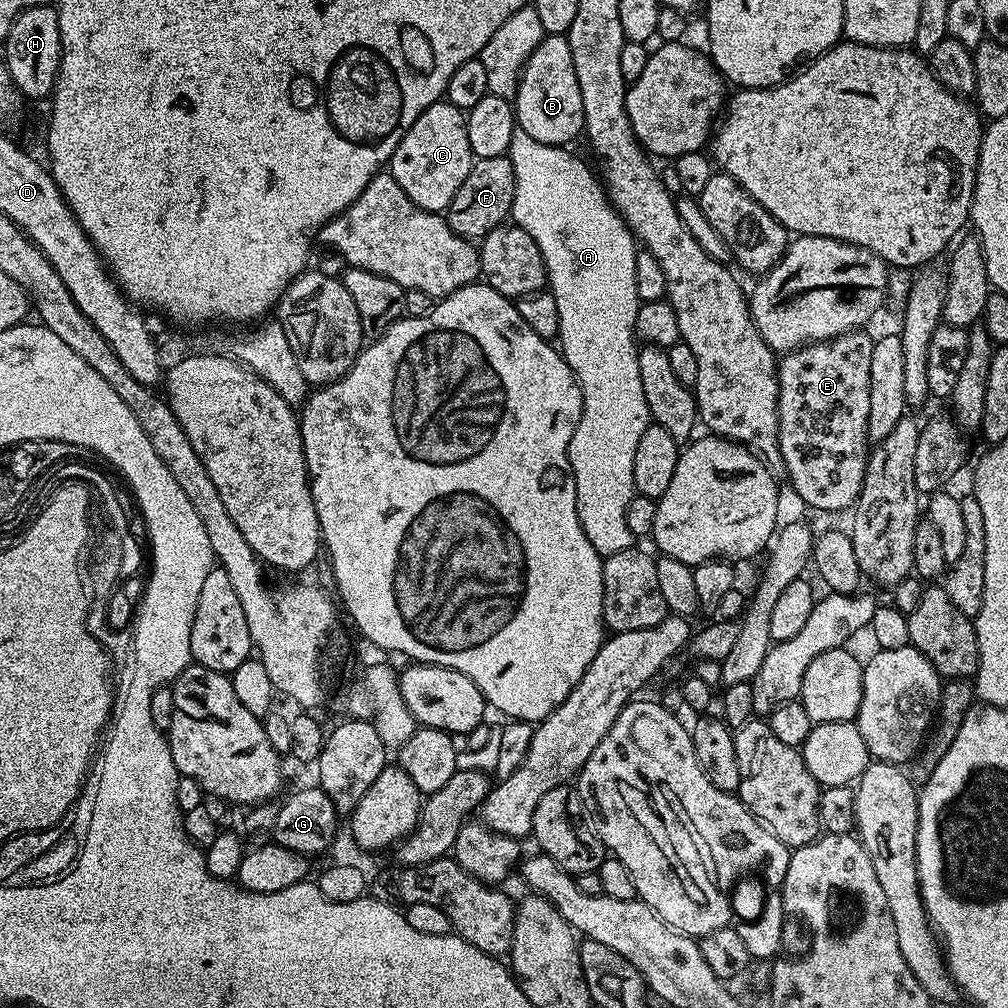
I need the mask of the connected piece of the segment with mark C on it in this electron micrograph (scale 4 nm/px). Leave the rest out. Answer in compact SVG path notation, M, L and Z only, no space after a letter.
M442 98L422 110L418 122L414 122L414 126L406 130L402 142L398 142L390 161L390 171L414 206L427 212L443 213L450 206L458 186L466 182L466 174L470 174L474 163L470 138L466 134L467 125L465 109Z

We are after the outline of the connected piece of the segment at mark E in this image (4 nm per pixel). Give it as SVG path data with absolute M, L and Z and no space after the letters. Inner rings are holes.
M857 330L854 332L843 332L841 336L835 336L829 340L817 340L814 344L805 344L802 348L796 348L793 352L783 353L779 357L776 365L776 377L778 378L778 442L780 443L780 461L782 468L788 471L788 480L792 483L792 488L796 491L796 496L804 504L809 504L812 508L817 508L820 512L840 512L843 508L851 509L856 503L856 499L860 496L860 491L864 485L864 475L868 473L868 458L870 455L870 441L868 438L868 419L870 418L870 354L874 343L873 337L867 336L867 331Z

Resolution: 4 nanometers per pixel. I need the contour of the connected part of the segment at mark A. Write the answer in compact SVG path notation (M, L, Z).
M517 130L514 138L510 138L510 146L506 155L514 166L514 202L512 203L511 223L516 224L538 246L538 250L544 259L544 265L548 271L547 287L552 293L554 302L558 305L558 347L564 353L564 360L570 366L570 370L576 375L582 390L582 418L574 430L574 438L570 438L568 457L574 474L574 486L576 487L576 505L578 506L578 522L582 522L582 530L586 530L586 538L590 538L590 546L598 550L601 558L618 554L618 550L626 550L633 547L634 537L630 534L630 526L626 526L626 506L630 498L638 495L634 486L634 450L638 450L638 441L642 434L646 434L649 424L652 423L650 406L646 406L646 393L642 390L642 378L638 374L638 340L636 334L636 319L642 301L638 298L638 286L634 282L634 258L638 251L638 241L627 224L617 214L612 203L608 200L608 193L604 191L603 183L598 179L597 173L588 169L584 160L579 160L574 153L568 152L567 147L559 144L547 144L530 138L530 134Z

